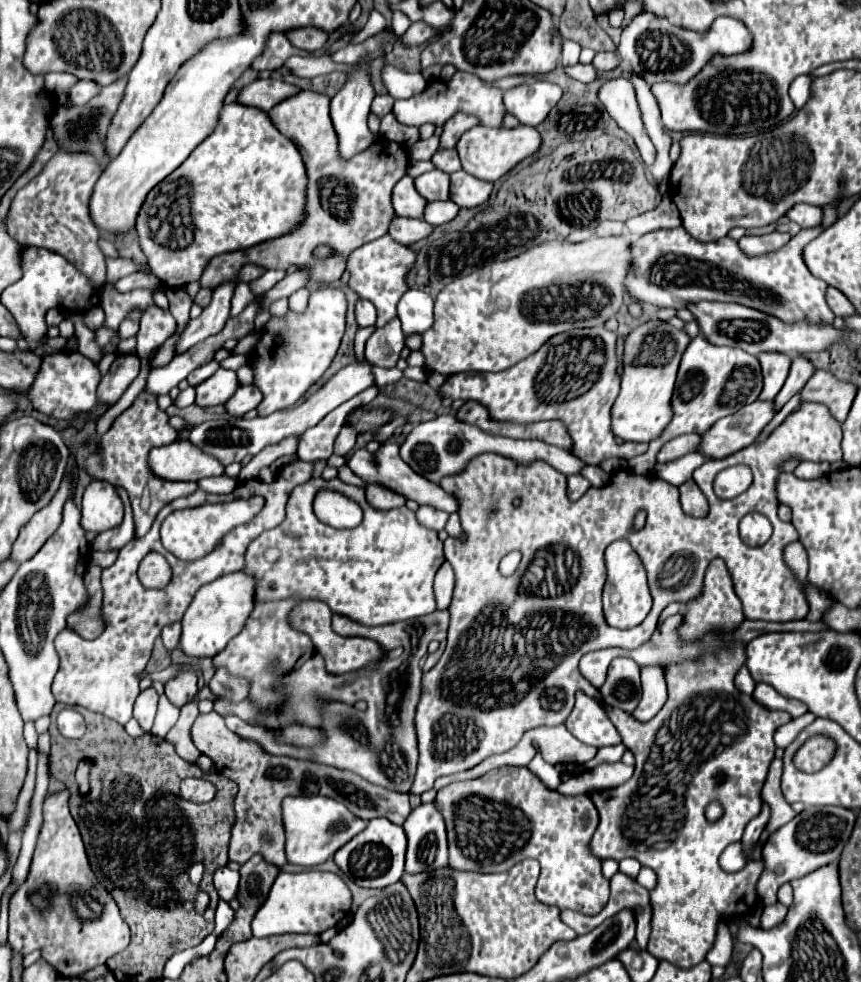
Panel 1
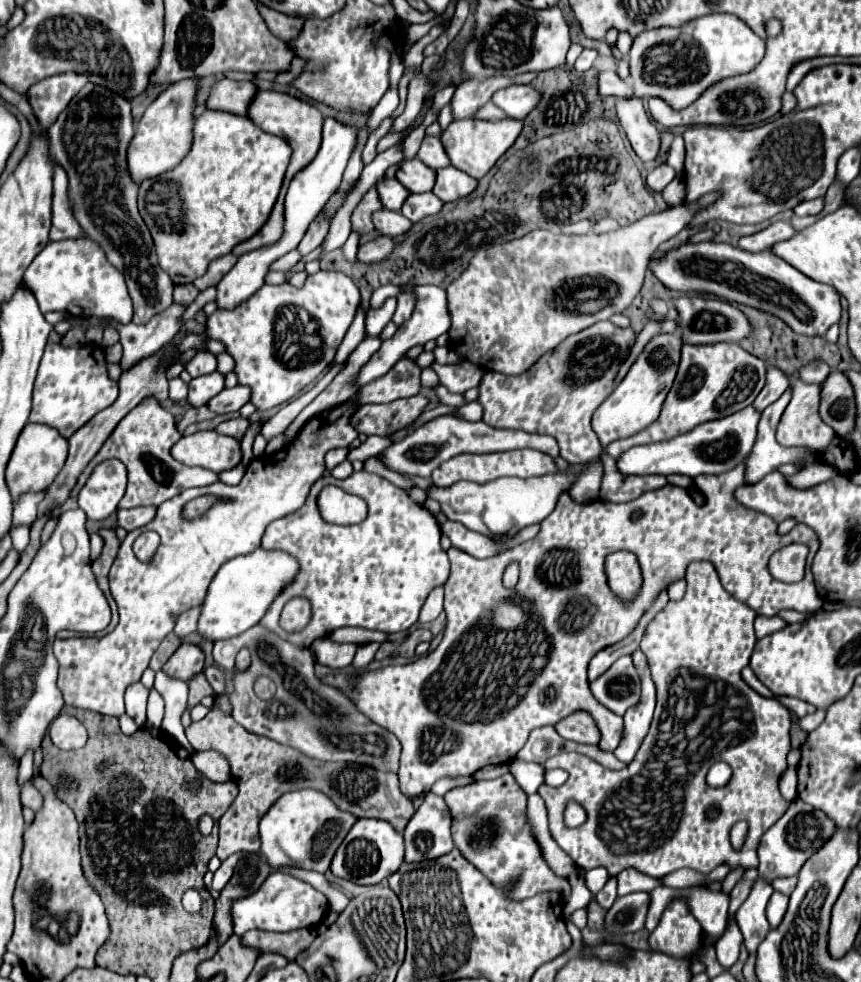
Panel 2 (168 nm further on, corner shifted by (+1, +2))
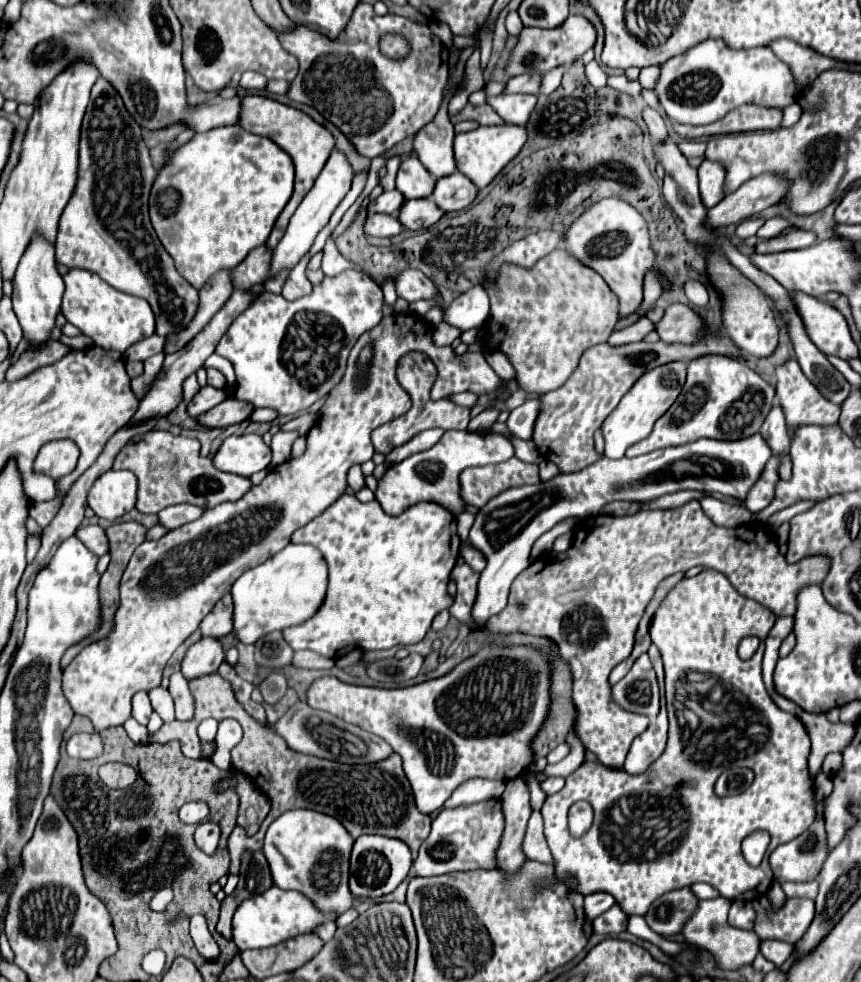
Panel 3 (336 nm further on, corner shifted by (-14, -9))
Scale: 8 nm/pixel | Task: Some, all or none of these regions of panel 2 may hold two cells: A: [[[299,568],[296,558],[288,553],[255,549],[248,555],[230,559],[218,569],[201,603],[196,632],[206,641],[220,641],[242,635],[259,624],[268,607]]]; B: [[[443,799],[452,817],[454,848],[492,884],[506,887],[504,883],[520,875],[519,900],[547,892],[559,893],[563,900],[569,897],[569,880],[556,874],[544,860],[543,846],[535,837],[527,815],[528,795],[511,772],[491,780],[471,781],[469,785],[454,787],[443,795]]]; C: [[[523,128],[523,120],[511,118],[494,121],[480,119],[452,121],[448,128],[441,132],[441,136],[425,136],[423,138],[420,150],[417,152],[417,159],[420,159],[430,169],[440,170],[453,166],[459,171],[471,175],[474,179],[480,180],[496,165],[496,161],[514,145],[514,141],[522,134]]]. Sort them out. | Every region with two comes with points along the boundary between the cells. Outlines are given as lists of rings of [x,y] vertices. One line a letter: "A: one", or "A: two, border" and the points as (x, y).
A: one
B: one
C: two, border (440, 136), (441, 145), (451, 165)

